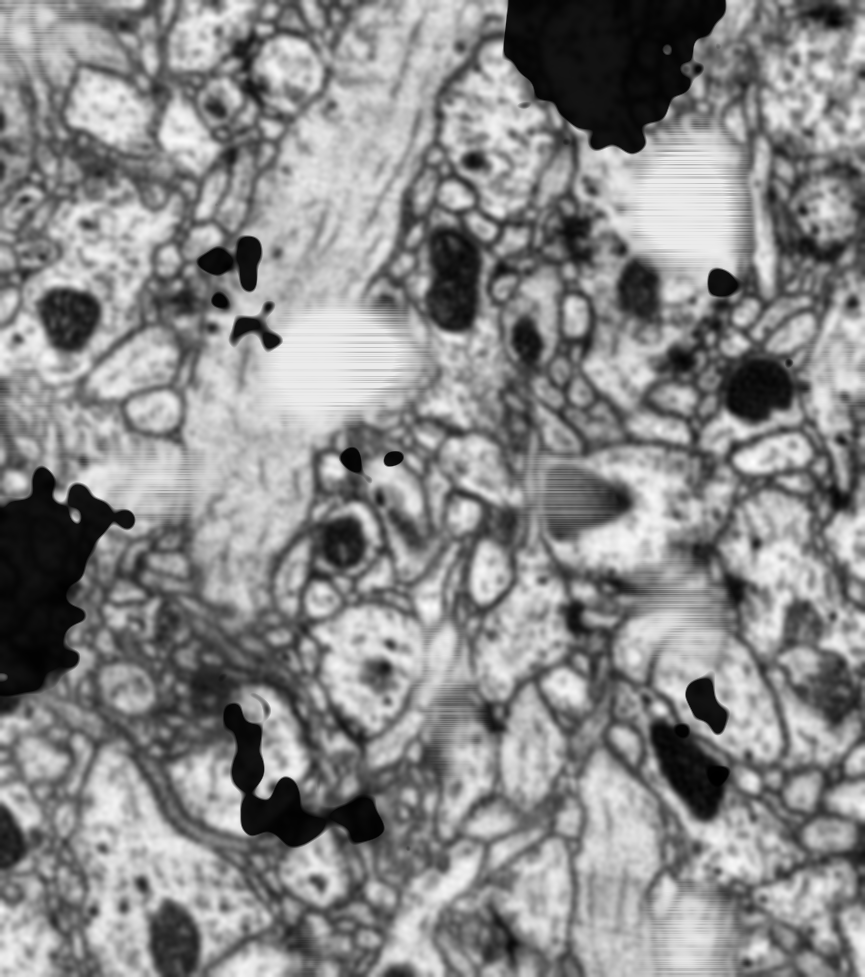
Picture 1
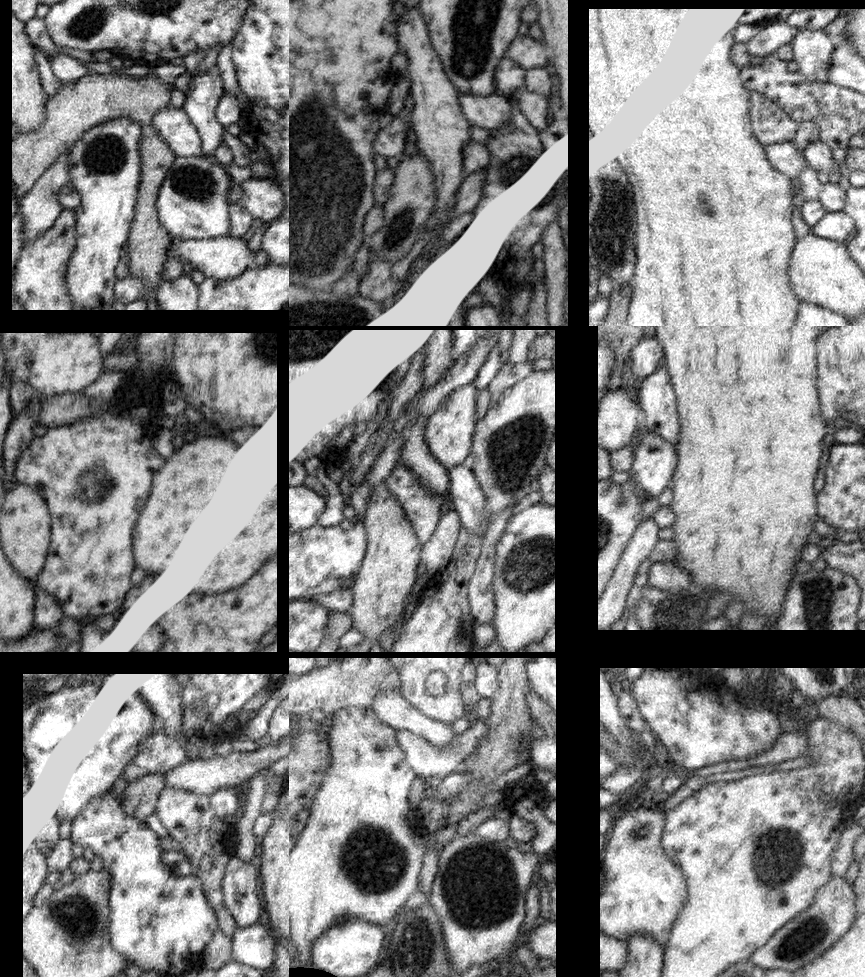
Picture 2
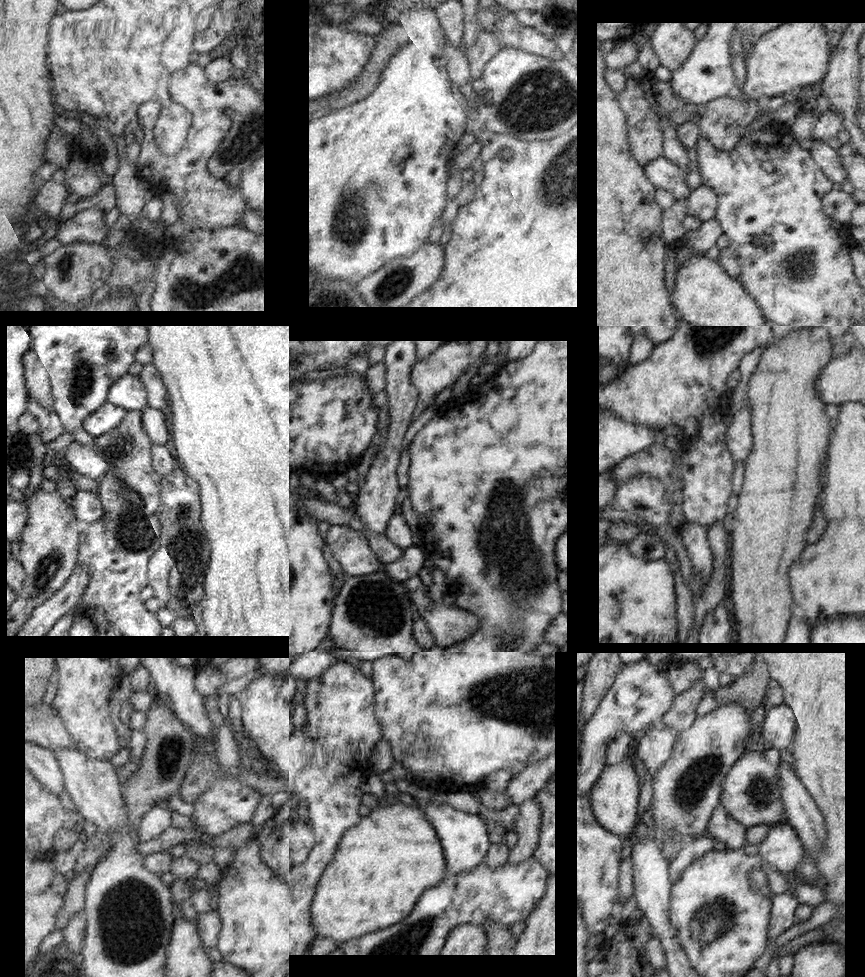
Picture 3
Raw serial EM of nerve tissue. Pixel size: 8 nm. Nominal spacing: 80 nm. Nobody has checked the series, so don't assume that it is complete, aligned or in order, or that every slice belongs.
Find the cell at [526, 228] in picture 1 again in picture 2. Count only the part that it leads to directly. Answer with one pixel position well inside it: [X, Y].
[489, 112]

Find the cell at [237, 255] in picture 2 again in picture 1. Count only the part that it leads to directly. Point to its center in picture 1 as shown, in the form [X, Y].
[790, 451]

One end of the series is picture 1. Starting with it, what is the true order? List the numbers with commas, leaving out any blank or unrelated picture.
1, 3, 2

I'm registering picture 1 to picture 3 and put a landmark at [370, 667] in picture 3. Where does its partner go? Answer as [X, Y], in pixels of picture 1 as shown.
[743, 484]

